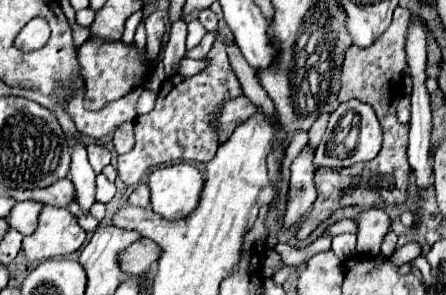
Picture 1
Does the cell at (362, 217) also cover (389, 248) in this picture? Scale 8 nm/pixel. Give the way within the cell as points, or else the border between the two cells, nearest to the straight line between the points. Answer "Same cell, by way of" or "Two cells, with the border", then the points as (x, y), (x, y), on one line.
Two cells, with the border (380, 252), (381, 244), (383, 243), (385, 234), (387, 234), (389, 229)

